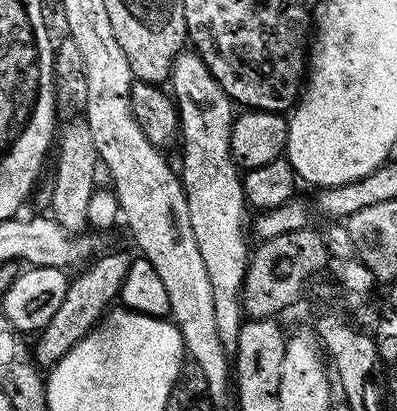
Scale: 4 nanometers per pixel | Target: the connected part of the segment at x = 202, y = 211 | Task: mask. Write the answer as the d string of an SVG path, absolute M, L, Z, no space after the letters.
M184 50L176 56L175 65L171 67L169 88L173 93L175 107L179 110L181 140L183 136L181 179L189 202L189 226L193 226L193 238L197 238L197 250L201 250L201 258L205 262L209 282L213 282L213 310L217 314L219 342L224 346L233 346L239 341L239 331L245 319L243 283L246 280L247 265L252 255L252 249L247 248L247 232L243 229L243 218L246 212L249 212L248 202L243 197L243 177L241 169L231 156L230 148L231 128L237 112L233 107L233 101L225 94L225 90L209 70L209 66L205 66L203 59L194 50Z

